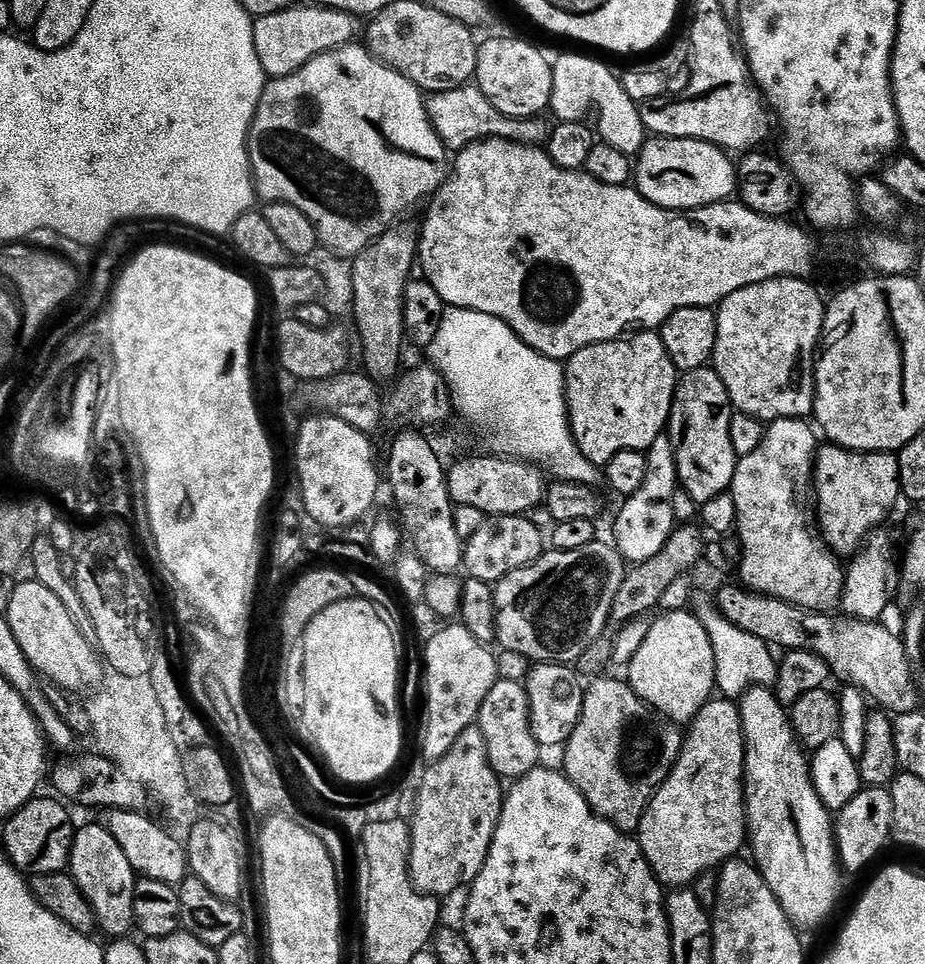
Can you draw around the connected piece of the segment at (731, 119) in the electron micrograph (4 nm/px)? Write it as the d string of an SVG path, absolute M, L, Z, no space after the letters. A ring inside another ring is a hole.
M759 91L716 92L716 96L708 96L708 100L700 100L700 104L681 104L677 98L668 99L661 98L639 105L645 129L657 137L700 139L716 144L723 150L736 147L752 150L768 128L769 113ZM676 108L680 108L680 111Z

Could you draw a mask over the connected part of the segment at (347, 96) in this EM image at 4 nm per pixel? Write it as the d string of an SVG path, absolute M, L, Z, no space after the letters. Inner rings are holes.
M353 42L334 48L331 52L318 54L313 60L303 64L294 74L278 76L265 83L264 93L260 96L256 113L252 118L252 128L248 131L248 162L256 194L261 201L298 206L298 210L302 210L302 214L306 214L306 218L314 222L314 230L323 247L325 244L330 251L353 258L368 244L379 239L385 231L392 228L401 219L400 211L410 207L412 200L418 199L419 196L431 197L448 179L450 149L440 141L440 135L428 120L426 102L416 84L395 72L394 69L387 68L368 51L363 43Z

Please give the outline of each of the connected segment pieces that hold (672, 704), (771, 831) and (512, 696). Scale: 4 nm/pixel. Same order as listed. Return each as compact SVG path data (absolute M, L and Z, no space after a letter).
M691 611L668 612L661 620L657 619L645 642L627 662L626 683L634 690L634 694L638 694L638 698L642 698L653 713L661 712L665 721L677 726L691 725L717 691L714 646L710 646L710 636L706 634L706 628Z
M771 687L750 688L739 697L738 707L744 723L744 807L748 813L748 834L751 843L756 843L754 863L770 890L774 890L774 898L778 898L793 925L797 929L805 928L812 932L831 918L840 900L840 891L844 888L840 881L842 865L836 846L834 816L814 790L809 757L796 739L789 709L780 703L775 691Z
M497 679L494 690L486 694L486 702L482 702L480 707L478 727L486 738L488 760L497 776L509 776L509 781L515 782L541 763L542 745L536 741L532 733L527 687L521 681L519 684L516 680L504 679Z

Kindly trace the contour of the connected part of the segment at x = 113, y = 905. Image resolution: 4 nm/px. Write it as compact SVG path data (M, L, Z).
M103 823L88 824L85 828L77 827L72 837L72 859L70 874L78 882L84 897L96 915L99 931L104 931L108 938L124 938L134 928L136 920L136 886L138 873L130 866L130 858L114 842L114 834L110 834Z

